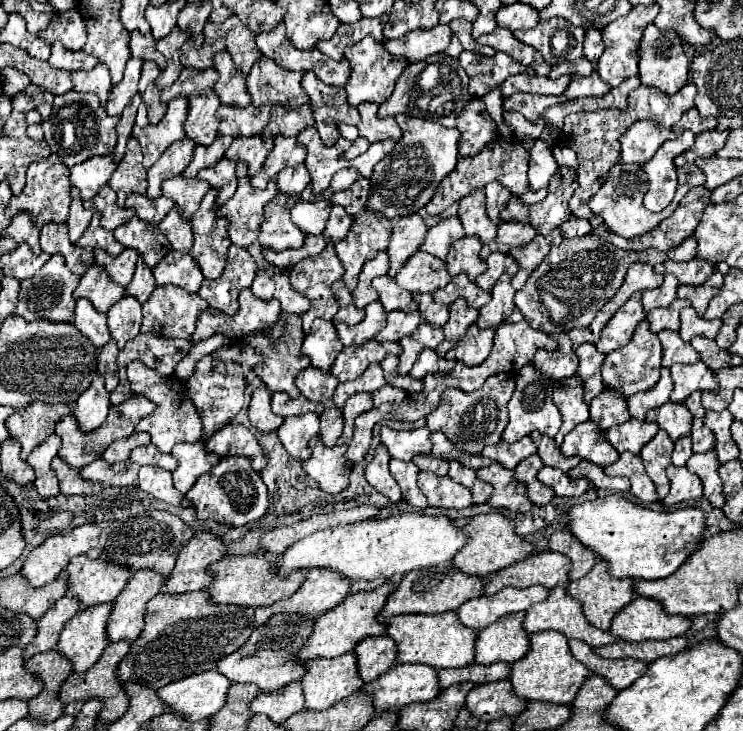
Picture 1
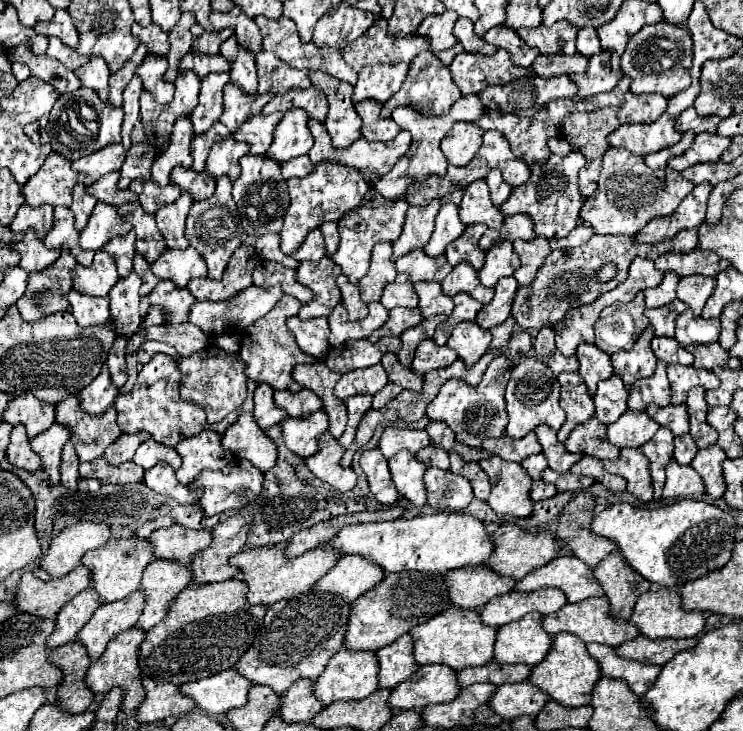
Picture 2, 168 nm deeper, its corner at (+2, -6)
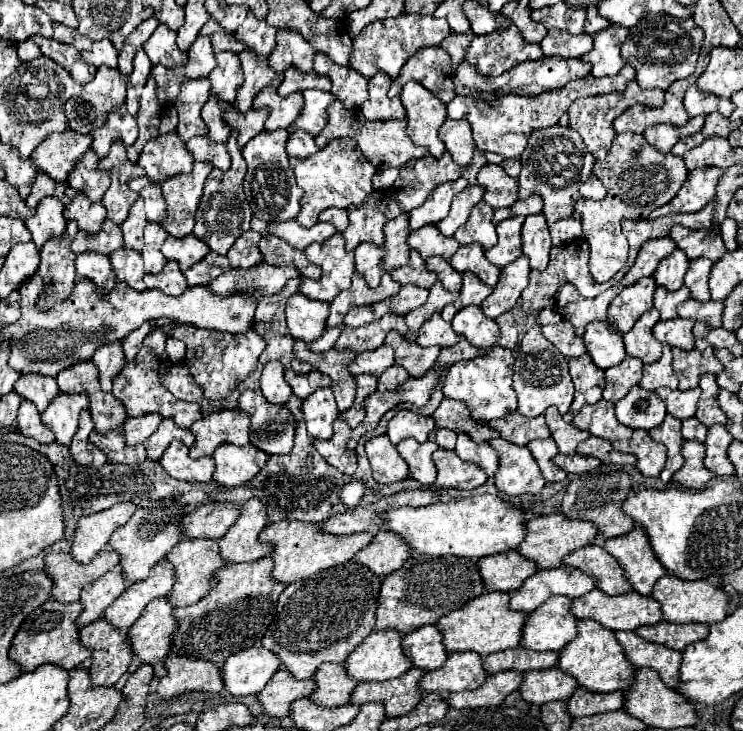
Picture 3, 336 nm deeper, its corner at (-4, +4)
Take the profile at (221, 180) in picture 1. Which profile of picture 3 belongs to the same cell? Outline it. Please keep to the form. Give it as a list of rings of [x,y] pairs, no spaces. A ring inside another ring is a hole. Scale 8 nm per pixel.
[[[230,106],[230,110],[224,112],[224,120],[230,124],[232,130],[238,130],[240,136],[238,136],[238,144],[240,148],[250,140],[254,138],[258,132],[264,130],[264,122],[270,114],[270,108],[250,108],[246,112],[238,112],[234,106]]]

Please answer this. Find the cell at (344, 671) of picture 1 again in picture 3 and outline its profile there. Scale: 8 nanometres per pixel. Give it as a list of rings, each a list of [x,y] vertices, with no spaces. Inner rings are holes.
[[[374,630],[346,660],[350,676],[358,682],[392,680],[408,672],[410,658],[402,652],[402,634],[398,630]]]

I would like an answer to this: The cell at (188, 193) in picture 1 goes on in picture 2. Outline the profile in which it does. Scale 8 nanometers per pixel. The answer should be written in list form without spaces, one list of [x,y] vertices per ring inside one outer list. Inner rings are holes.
[[[172,170],[170,174],[170,184],[178,186],[182,192],[188,192],[194,202],[206,200],[214,192],[214,178],[208,178],[204,172],[202,174],[192,174],[192,170]]]

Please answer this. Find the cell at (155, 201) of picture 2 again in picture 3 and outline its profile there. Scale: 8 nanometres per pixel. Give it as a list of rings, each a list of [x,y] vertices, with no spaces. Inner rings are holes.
[[[168,132],[146,142],[138,164],[144,168],[150,180],[160,184],[176,172],[190,172],[194,158],[186,150],[180,136],[176,132]]]

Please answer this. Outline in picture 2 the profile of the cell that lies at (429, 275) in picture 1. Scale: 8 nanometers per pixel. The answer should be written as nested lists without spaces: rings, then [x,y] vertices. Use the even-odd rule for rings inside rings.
[[[412,250],[396,262],[396,270],[408,274],[410,282],[442,282],[452,268],[444,256],[428,258],[424,250]]]

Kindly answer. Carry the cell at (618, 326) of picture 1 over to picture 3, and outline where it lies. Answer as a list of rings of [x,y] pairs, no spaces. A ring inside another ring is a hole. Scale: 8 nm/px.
[[[652,276],[640,278],[638,282],[630,284],[620,292],[620,296],[614,298],[608,310],[608,322],[614,324],[618,332],[628,332],[636,324],[636,320],[652,308],[652,296],[658,288],[656,280]]]

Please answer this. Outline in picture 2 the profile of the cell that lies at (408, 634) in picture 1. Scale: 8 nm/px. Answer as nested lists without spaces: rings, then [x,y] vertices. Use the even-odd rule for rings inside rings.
[[[448,608],[444,614],[436,614],[428,622],[412,628],[410,636],[414,640],[416,664],[446,664],[458,672],[468,666],[484,666],[492,660],[496,628],[484,626],[474,610]]]

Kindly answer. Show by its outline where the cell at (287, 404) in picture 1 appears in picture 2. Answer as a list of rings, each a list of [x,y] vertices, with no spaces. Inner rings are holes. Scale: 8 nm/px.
[[[302,388],[298,394],[292,394],[288,390],[274,392],[274,404],[280,410],[284,410],[290,418],[300,418],[316,410],[322,410],[320,398],[312,390],[306,390],[306,388]]]

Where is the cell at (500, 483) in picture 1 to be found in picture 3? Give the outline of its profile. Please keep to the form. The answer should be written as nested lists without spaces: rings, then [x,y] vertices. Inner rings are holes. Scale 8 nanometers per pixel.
[[[504,438],[490,440],[490,446],[500,456],[500,466],[494,474],[498,490],[510,496],[520,496],[528,492],[538,494],[544,488],[546,480],[526,446],[510,444]]]

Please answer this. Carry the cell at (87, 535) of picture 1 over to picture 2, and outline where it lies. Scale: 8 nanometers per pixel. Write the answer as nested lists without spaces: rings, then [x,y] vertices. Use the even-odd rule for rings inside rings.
[[[80,522],[76,526],[68,526],[56,538],[52,538],[46,556],[42,556],[40,568],[50,578],[60,578],[80,564],[84,552],[104,546],[108,538],[110,528],[106,524]]]

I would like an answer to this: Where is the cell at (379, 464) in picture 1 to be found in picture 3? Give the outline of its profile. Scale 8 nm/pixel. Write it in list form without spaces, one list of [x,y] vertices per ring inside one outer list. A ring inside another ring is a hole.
[[[386,434],[368,440],[364,446],[372,464],[372,476],[378,484],[392,484],[408,478],[406,462],[400,458]]]

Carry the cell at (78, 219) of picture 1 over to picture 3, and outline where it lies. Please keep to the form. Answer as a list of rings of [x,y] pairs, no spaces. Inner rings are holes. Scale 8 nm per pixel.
[[[88,148],[70,172],[70,186],[84,190],[92,200],[100,200],[110,186],[110,174],[98,168],[98,156]]]

